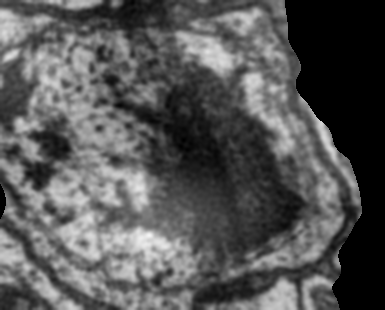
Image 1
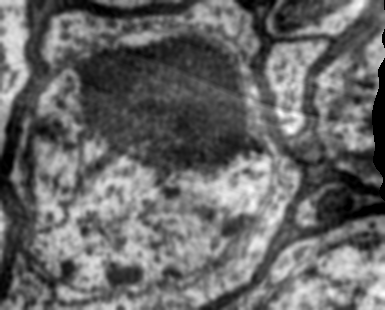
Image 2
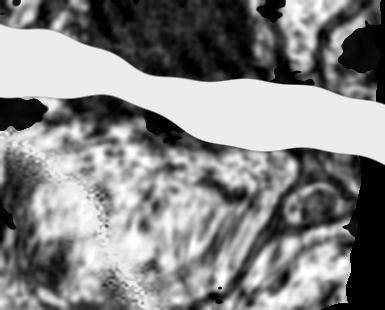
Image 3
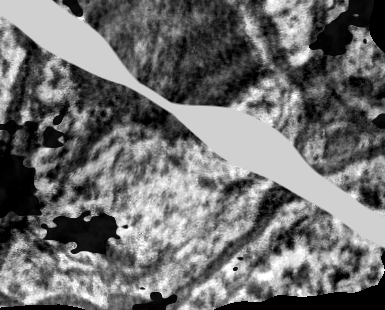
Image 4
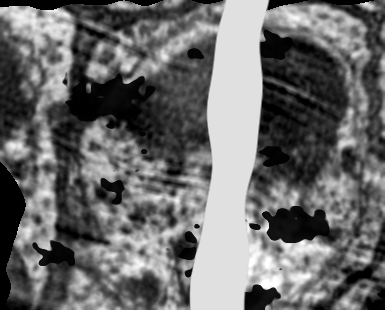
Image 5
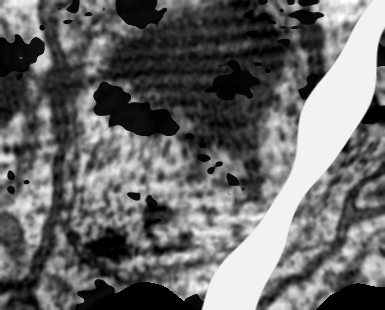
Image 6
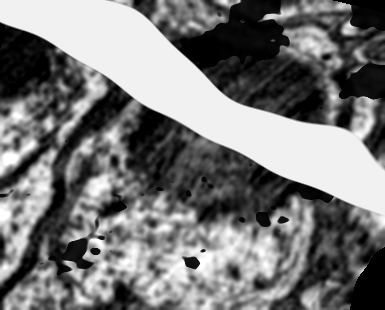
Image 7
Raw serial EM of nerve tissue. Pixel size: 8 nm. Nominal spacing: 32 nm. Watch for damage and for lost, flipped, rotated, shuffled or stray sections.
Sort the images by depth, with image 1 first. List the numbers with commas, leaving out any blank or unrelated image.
1, 6, 5, 3, 2, 4, 7

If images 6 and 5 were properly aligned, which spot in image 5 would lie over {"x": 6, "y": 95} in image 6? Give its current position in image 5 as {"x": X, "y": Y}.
{"x": 4, "y": 118}

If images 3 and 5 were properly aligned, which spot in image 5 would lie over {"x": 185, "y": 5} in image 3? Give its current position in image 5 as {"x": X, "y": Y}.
{"x": 276, "y": 74}

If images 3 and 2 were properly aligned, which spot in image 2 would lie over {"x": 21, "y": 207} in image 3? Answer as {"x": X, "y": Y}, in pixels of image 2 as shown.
{"x": 21, "y": 244}

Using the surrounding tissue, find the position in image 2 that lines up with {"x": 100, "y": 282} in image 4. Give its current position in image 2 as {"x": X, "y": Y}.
{"x": 105, "y": 304}

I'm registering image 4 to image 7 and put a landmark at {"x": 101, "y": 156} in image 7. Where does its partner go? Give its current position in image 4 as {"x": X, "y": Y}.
{"x": 48, "y": 115}

